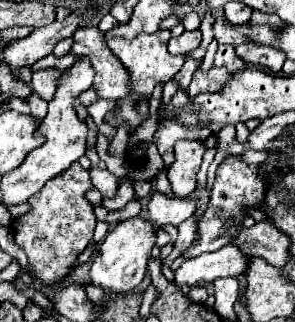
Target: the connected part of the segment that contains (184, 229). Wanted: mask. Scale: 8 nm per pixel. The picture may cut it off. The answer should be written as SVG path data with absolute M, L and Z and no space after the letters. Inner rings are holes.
M190 216L188 220L184 220L184 222L178 226L178 240L176 240L176 244L173 244L171 254L162 260L167 266L170 266L173 261L178 258L178 250L184 250L184 248L190 244L188 238L194 238L196 222L198 222L198 218L196 218L196 216Z

